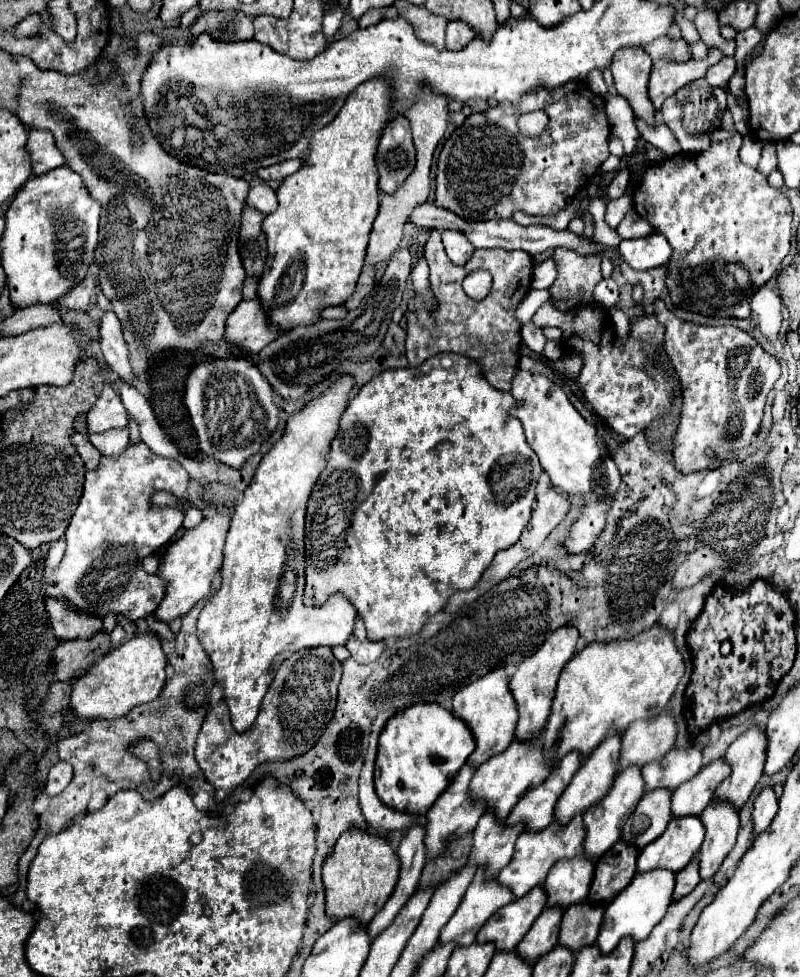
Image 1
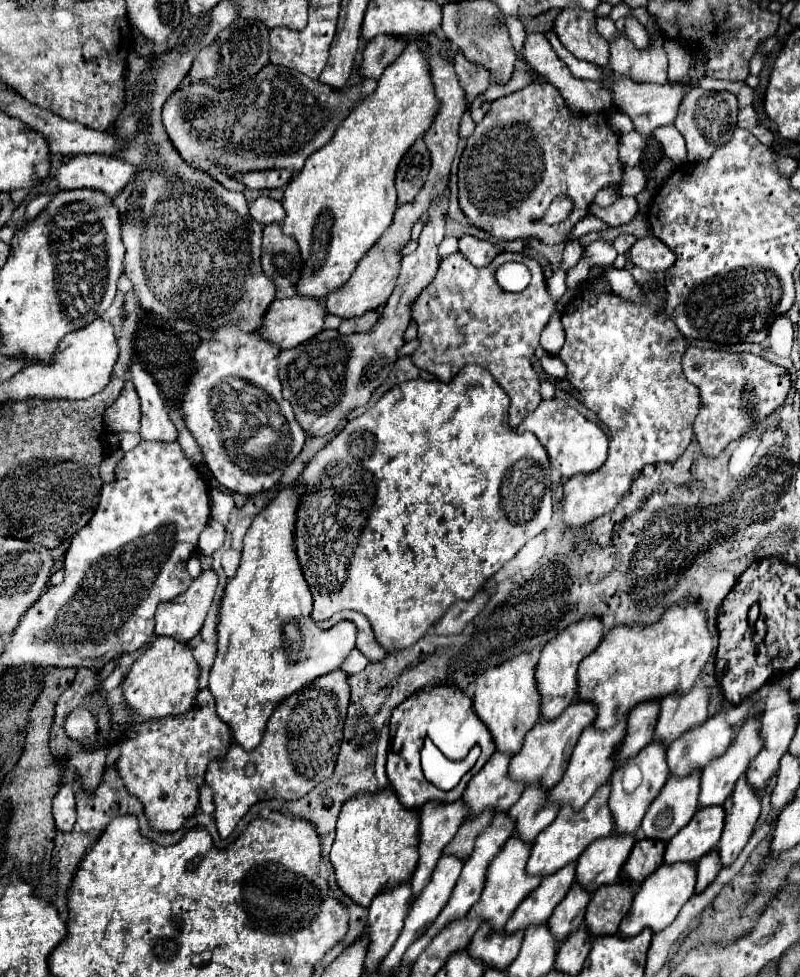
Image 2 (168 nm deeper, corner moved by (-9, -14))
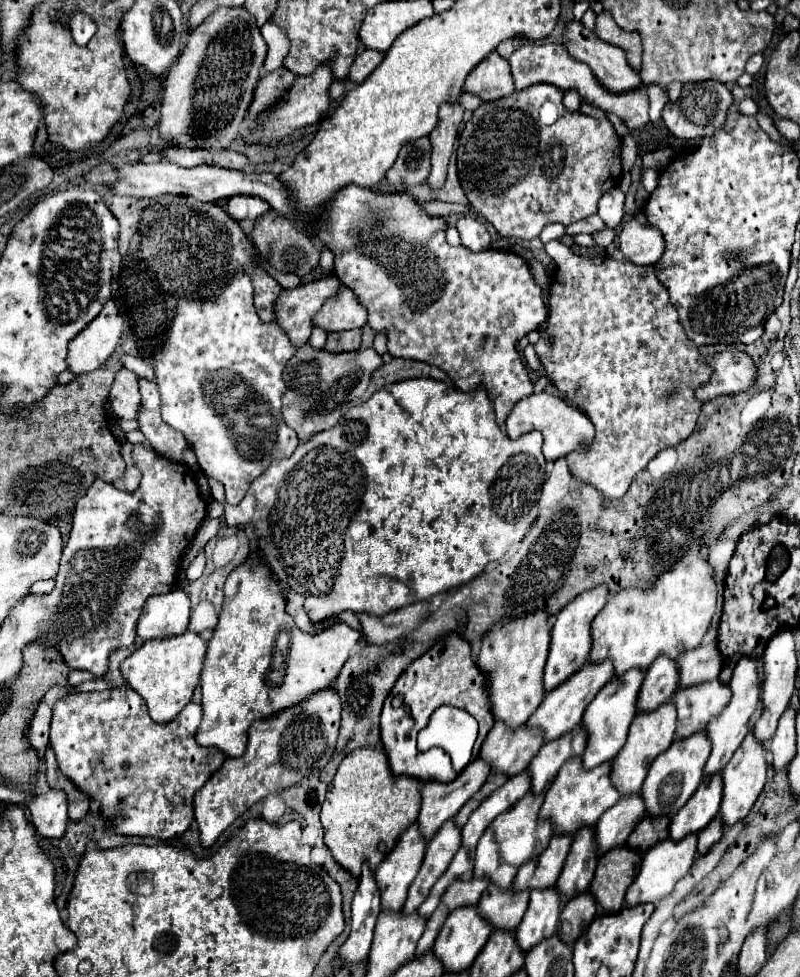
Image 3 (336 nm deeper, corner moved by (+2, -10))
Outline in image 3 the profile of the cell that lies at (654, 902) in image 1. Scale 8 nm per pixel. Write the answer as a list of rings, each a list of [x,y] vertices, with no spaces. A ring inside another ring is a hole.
[[[688,834],[680,842],[670,842],[670,838],[666,838],[666,840],[658,842],[656,846],[648,848],[644,852],[644,860],[642,860],[640,872],[638,872],[636,880],[630,884],[630,888],[626,892],[626,906],[638,906],[638,904],[646,904],[646,902],[656,904],[662,896],[670,894],[674,884],[690,870],[694,858],[698,854],[696,844],[698,844],[698,836],[696,834]]]

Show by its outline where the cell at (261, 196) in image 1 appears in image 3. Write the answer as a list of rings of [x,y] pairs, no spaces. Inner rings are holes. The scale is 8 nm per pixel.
[[[238,194],[238,196],[230,196],[228,198],[228,204],[226,204],[226,212],[230,218],[242,222],[242,220],[250,220],[254,222],[258,216],[266,214],[270,210],[270,206],[262,200],[262,198],[256,198],[256,196],[244,196],[244,194]]]

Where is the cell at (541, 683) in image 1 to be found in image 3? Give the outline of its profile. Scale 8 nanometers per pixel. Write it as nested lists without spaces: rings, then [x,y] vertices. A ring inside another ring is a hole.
[[[596,586],[586,590],[584,594],[578,594],[578,598],[574,598],[572,602],[568,602],[568,606],[564,606],[558,616],[556,616],[556,624],[552,628],[552,642],[550,642],[550,654],[548,654],[548,662],[546,662],[546,670],[544,670],[544,686],[546,692],[554,690],[558,684],[562,684],[564,680],[568,680],[574,672],[578,672],[584,662],[590,656],[590,624],[596,618],[596,614],[602,610],[602,606],[608,602],[608,588],[606,586]]]

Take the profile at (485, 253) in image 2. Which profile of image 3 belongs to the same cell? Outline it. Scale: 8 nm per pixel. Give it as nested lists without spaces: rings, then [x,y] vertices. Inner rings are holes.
[[[462,216],[458,222],[456,222],[456,228],[460,230],[460,238],[462,238],[462,244],[472,250],[472,252],[482,252],[486,248],[492,248],[492,238],[486,230],[486,224],[476,220],[476,218],[468,218],[468,216]]]

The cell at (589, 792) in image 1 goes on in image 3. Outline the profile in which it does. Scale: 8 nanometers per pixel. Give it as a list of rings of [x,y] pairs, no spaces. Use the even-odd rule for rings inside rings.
[[[660,654],[654,660],[654,666],[646,672],[640,696],[638,696],[638,712],[656,710],[660,704],[668,702],[678,690],[680,670],[678,662],[666,654]]]

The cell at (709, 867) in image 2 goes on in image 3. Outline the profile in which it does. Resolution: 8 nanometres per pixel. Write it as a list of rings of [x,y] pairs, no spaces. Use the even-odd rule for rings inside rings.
[[[716,816],[702,832],[698,832],[698,852],[700,852],[700,854],[706,854],[706,850],[720,840],[722,832],[724,832],[722,818]]]

